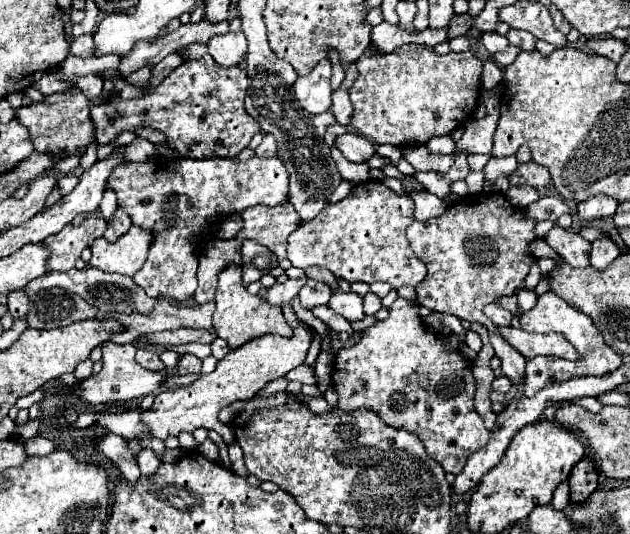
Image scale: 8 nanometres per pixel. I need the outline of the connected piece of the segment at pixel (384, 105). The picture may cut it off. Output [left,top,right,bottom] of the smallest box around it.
[349,45,483,149]

